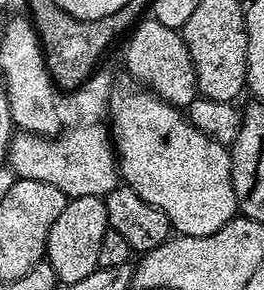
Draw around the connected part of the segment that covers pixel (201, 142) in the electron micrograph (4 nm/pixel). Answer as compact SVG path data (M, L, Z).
M118 87L109 99L107 111L113 115L111 139L120 179L143 202L163 210L180 235L215 234L238 215L229 148L203 134L182 109L168 104L156 92L132 87Z

